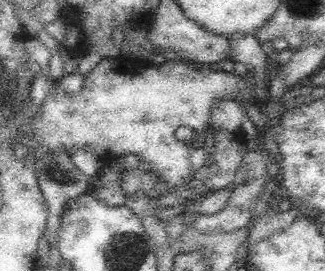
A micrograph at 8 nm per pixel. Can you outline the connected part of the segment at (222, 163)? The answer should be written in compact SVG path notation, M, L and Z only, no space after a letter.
M216 130L214 140L205 164L194 172L193 178L201 181L210 191L219 191L233 186L235 176L242 166L246 148L241 144L237 132Z

